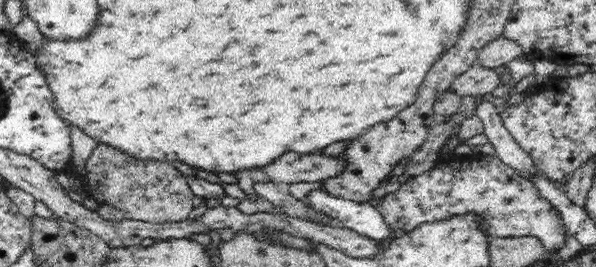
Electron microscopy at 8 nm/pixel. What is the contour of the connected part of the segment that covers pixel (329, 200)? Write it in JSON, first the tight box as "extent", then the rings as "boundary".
{"extent":[304,188,390,240],"boundary":[[[324,188],[308,191],[304,202],[342,222],[342,226],[373,240],[385,240],[390,235],[390,228],[379,210],[367,202],[347,200]]]}

